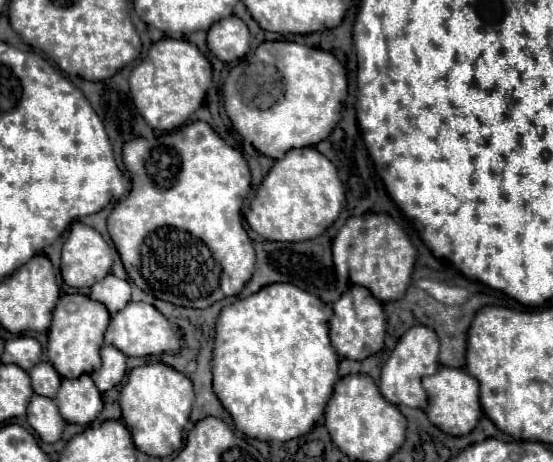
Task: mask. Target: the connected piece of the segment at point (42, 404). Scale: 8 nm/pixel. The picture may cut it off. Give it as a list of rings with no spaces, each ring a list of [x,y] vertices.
[[[34,394],[32,396],[32,412],[30,412],[30,404],[28,404],[26,418],[42,442],[58,442],[62,438],[66,422],[60,416],[54,400],[48,400],[46,396]]]

